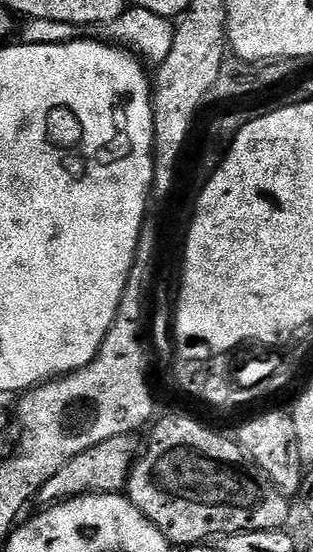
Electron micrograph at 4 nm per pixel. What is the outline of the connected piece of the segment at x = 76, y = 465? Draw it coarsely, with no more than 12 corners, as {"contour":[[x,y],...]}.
{"contour":[[133,435],[78,454],[41,487],[49,506],[121,493],[140,452]]}

